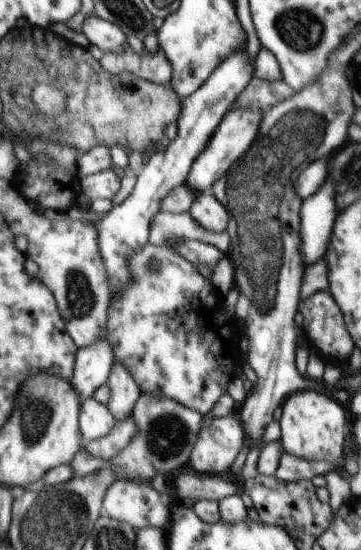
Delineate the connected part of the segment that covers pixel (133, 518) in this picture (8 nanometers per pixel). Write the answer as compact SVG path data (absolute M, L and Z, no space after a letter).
M121 479L109 486L103 497L102 514L109 518L130 524L136 531L145 527L157 527L166 530L172 521L168 506L161 503L161 496L151 483L133 479Z

